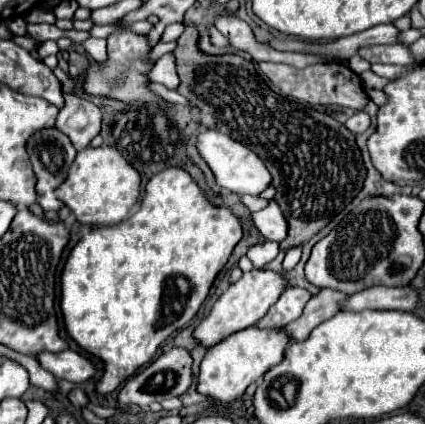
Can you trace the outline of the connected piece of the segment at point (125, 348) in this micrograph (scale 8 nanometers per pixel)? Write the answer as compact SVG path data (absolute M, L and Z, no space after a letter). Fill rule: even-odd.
M170 167L146 183L140 209L130 219L112 227L96 227L74 245L60 275L60 309L66 333L84 351L96 355L104 363L104 373L96 383L98 393L112 393L124 379L148 365L160 343L198 313L208 297L212 281L226 265L240 237L240 221L230 209L210 205L184 169Z

